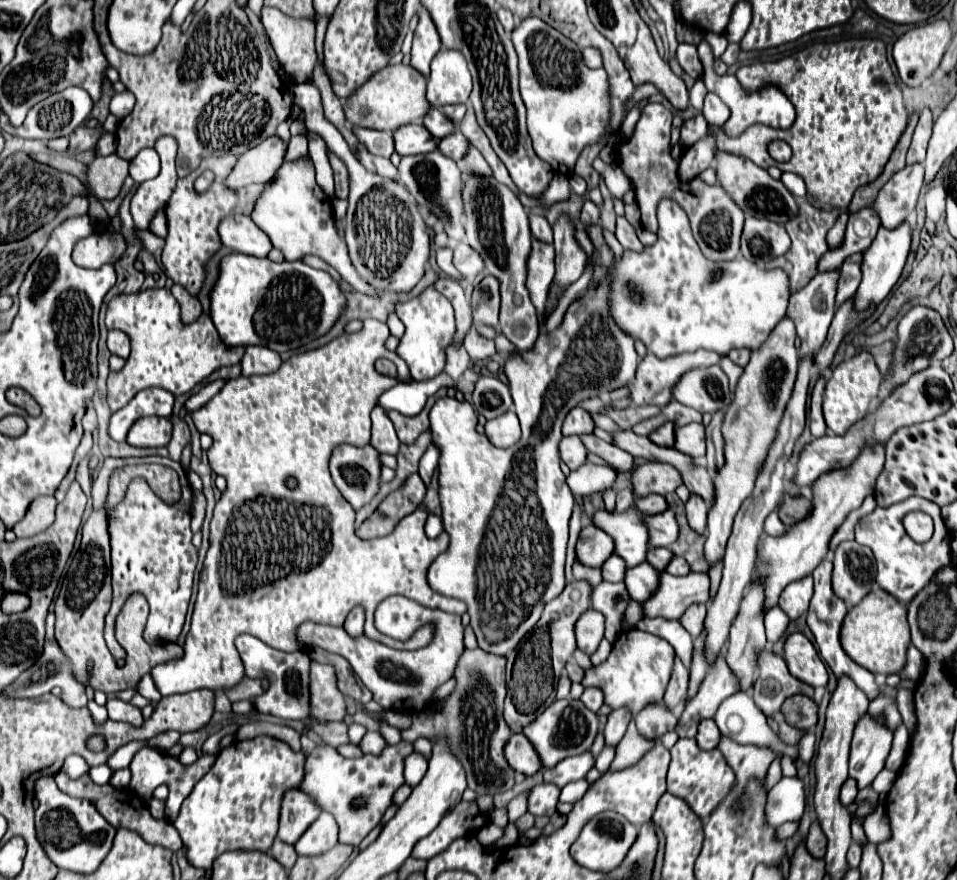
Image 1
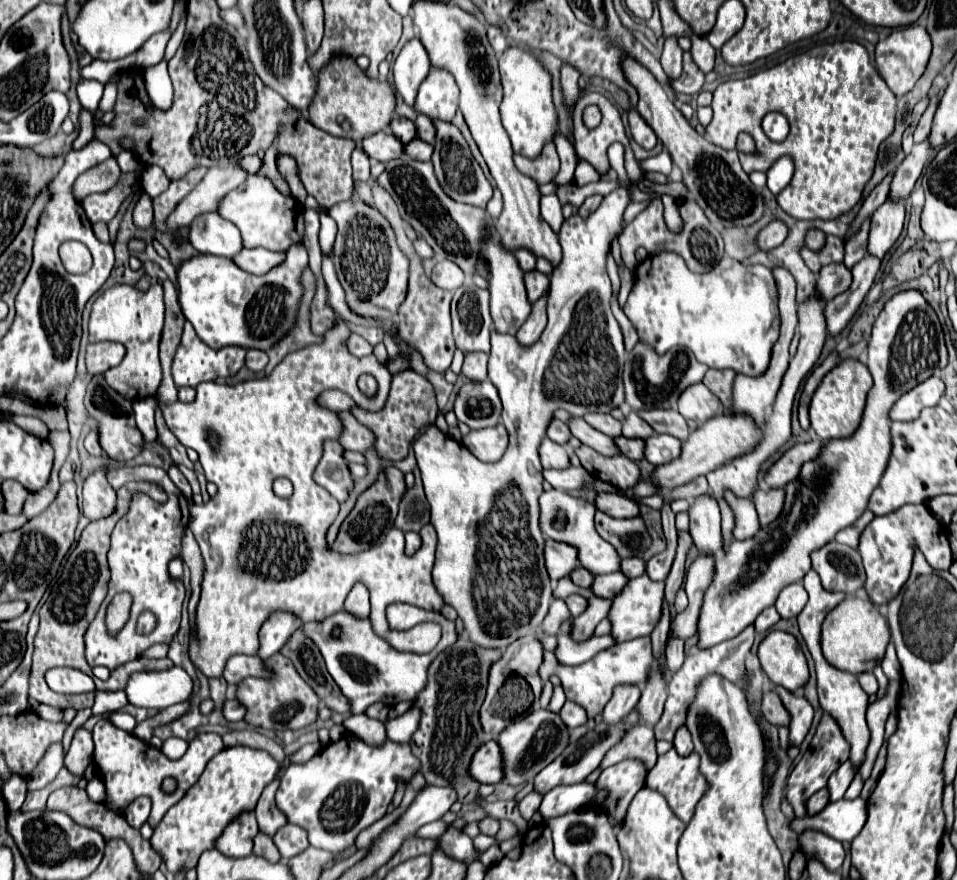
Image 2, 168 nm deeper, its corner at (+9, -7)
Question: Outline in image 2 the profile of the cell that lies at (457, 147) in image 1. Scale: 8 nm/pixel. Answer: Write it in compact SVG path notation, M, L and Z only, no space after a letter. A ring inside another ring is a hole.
M411 140L409 144L405 144L403 152L407 156L411 156L413 160L431 160L431 152L433 152L433 146L431 144L425 144L421 140Z

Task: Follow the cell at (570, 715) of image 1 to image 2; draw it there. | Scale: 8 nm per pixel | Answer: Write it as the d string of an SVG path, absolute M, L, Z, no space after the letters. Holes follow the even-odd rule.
M533 710L525 718L509 724L497 738L503 758L503 782L517 786L533 780L547 764L551 764L567 746L569 730L561 724L559 714L551 710Z

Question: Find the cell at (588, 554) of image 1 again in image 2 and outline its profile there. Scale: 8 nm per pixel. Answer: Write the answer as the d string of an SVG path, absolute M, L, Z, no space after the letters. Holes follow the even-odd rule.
M545 540L545 568L549 578L559 580L569 576L577 564L577 550L569 544L557 544L555 540Z

